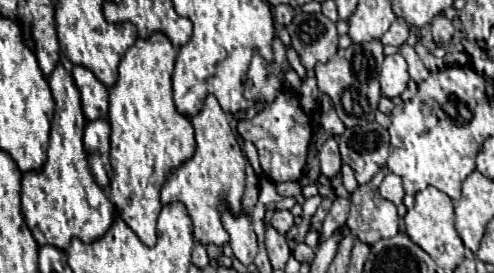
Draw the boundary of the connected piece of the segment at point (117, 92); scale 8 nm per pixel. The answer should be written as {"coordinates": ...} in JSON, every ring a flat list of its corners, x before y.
{"coordinates":[[154,32,148,38,138,38,132,48,128,48,126,56,122,58,118,66,118,82,110,88,110,164,112,164,112,182,110,182,110,200,120,210,122,220,134,230,134,234,146,244,156,244,156,220,162,210,160,202,160,188,166,178,166,172,180,166,184,160,192,156,196,150,194,142,194,128,190,124,190,118,178,112,174,100,172,100,172,72,174,72,174,60,176,60,176,48,168,40,166,34]]}

